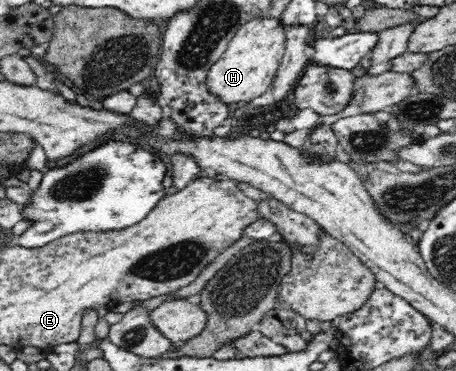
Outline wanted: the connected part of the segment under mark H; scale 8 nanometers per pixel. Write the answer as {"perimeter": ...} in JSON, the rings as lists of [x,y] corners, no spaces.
{"perimeter":[[[254,16],[232,36],[220,59],[208,71],[208,92],[218,96],[228,105],[260,97],[262,93],[266,93],[272,78],[277,75],[281,59],[284,57],[285,45],[285,29],[280,18]]]}

